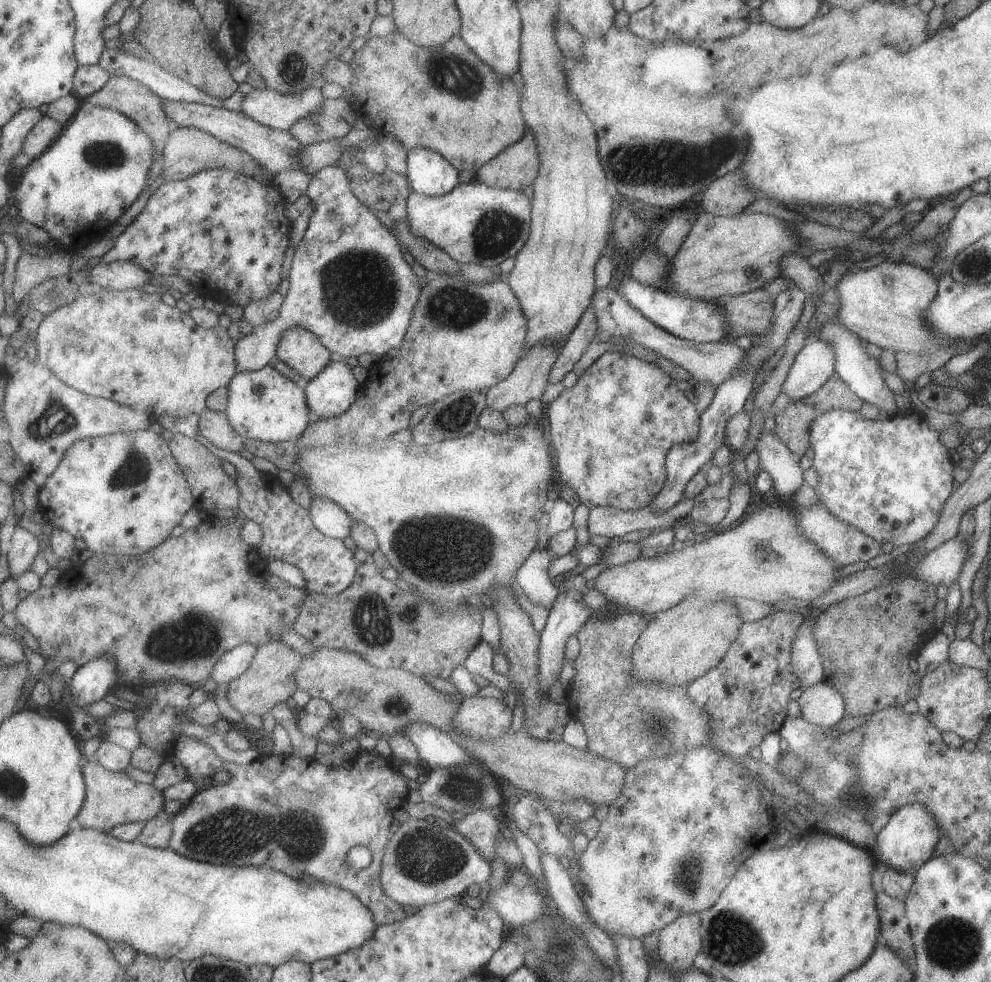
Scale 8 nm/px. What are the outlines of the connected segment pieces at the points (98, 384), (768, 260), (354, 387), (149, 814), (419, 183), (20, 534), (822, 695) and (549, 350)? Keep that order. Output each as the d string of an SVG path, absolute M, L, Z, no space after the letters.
M101 288L95 294L79 296L75 302L67 304L52 314L47 315L41 322L38 328L34 343L37 351L37 359L47 366L51 372L55 372L64 384L70 385L72 388L83 392L83 394L91 397L102 397L107 400L117 402L129 408L135 408L137 412L147 412L149 416L157 422L163 414L169 414L173 418L177 416L187 416L187 414L201 414L208 409L210 395L216 392L219 388L228 388L231 380L238 374L238 361L236 358L238 342L234 342L229 336L229 332L221 326L217 328L207 329L202 328L195 323L194 317L186 314L176 306L169 306L163 302L161 295L155 294L154 290L148 289L131 289L131 290L114 290L109 288Z
M701 212L691 226L690 233L683 240L679 250L670 259L667 272L666 292L682 298L704 299L707 301L719 296L736 296L765 287L779 277L779 258L787 252L804 251L799 246L799 238L789 230L789 223L766 214L740 213L731 217L717 217Z
M331 362L304 390L307 406L319 420L332 420L347 413L360 398L359 382L347 362Z
M96 759L85 761L83 772L86 777L87 798L76 821L76 824L83 829L96 829L109 833L109 830L125 824L152 820L163 812L166 797L164 792L155 788L153 784L135 782L126 772L108 770Z
M423 147L408 152L405 178L411 191L427 196L445 196L459 187L459 170L443 154Z
M17 527L12 536L12 548L8 552L8 568L10 577L17 579L17 576L31 571L31 566L41 553L41 542L35 534L29 530Z
M823 680L802 690L796 702L803 720L815 726L829 728L846 716L843 696Z
M539 344L538 347L528 350L528 354L519 360L511 376L486 392L487 406L504 413L511 406L525 405L530 400L541 398L545 394L547 386L550 385L549 374L551 374L551 368L555 366L555 362L559 360L563 346L564 344L561 346Z

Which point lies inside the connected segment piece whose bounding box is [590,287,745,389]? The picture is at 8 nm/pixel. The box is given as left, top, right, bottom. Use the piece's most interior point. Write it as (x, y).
(706, 362)

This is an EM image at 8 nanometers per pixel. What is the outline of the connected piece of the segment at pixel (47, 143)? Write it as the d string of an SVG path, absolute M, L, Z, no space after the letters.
M45 114L41 122L27 136L26 144L23 144L23 154L32 161L38 159L59 140L64 131L63 125Z

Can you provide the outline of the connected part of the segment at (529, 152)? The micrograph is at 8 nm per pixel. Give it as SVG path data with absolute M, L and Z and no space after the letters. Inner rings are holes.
M527 130L523 140L485 164L474 175L474 179L493 187L523 190L535 184L540 170L539 144L535 134Z

